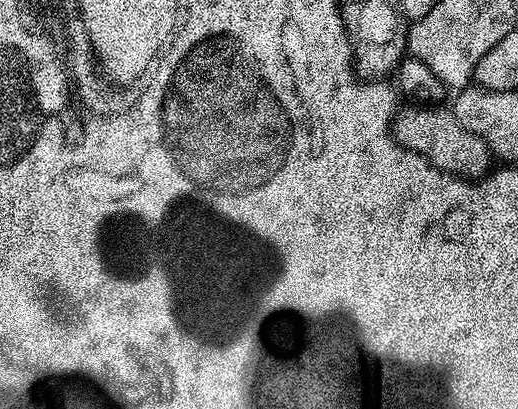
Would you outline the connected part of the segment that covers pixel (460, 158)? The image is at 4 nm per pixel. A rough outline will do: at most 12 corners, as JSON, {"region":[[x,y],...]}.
{"region":[[447,107],[397,111],[392,137],[461,180],[482,180],[491,150]]}

